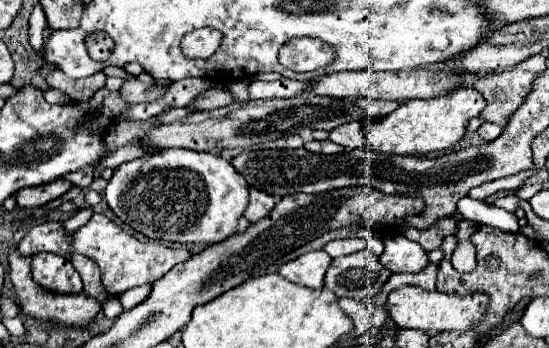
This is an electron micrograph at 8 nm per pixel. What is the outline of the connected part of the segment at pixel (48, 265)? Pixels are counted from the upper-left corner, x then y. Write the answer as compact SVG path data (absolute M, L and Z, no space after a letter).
M55 253L33 255L33 279L37 285L51 293L81 293L81 275L75 271L69 259Z

